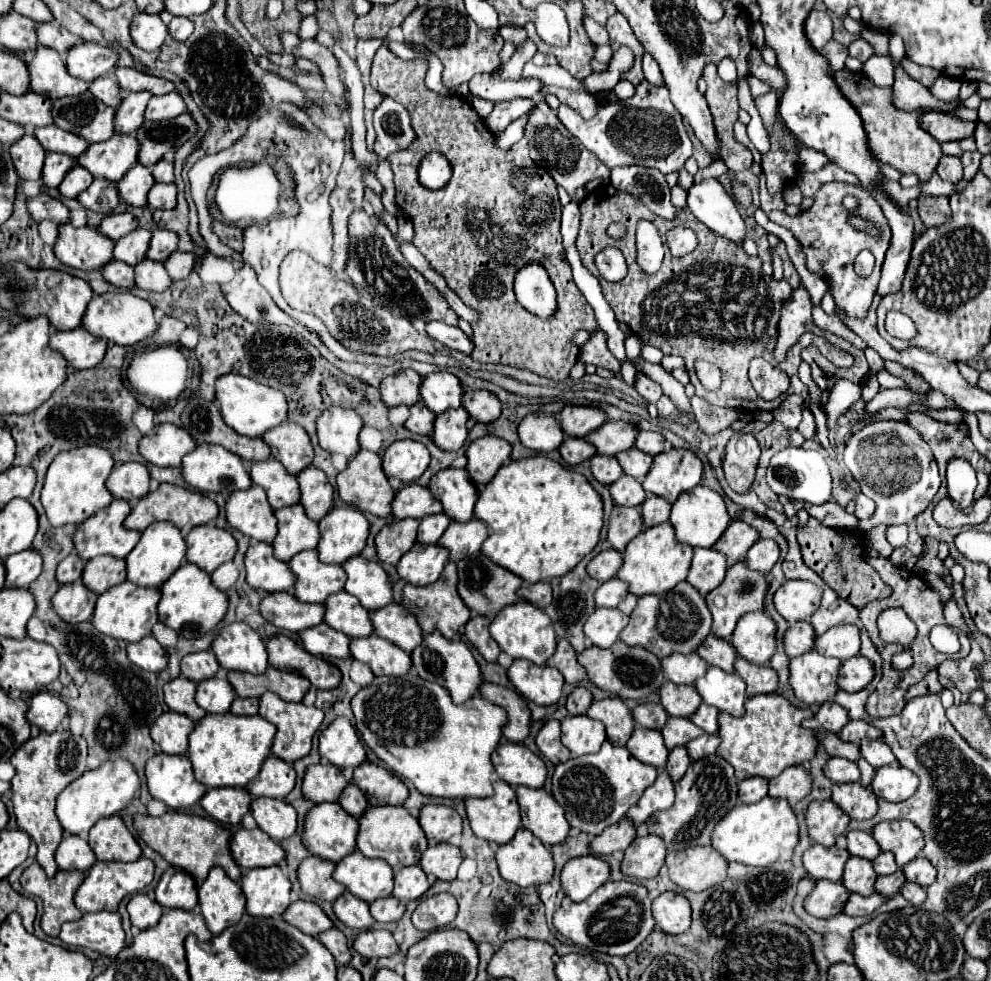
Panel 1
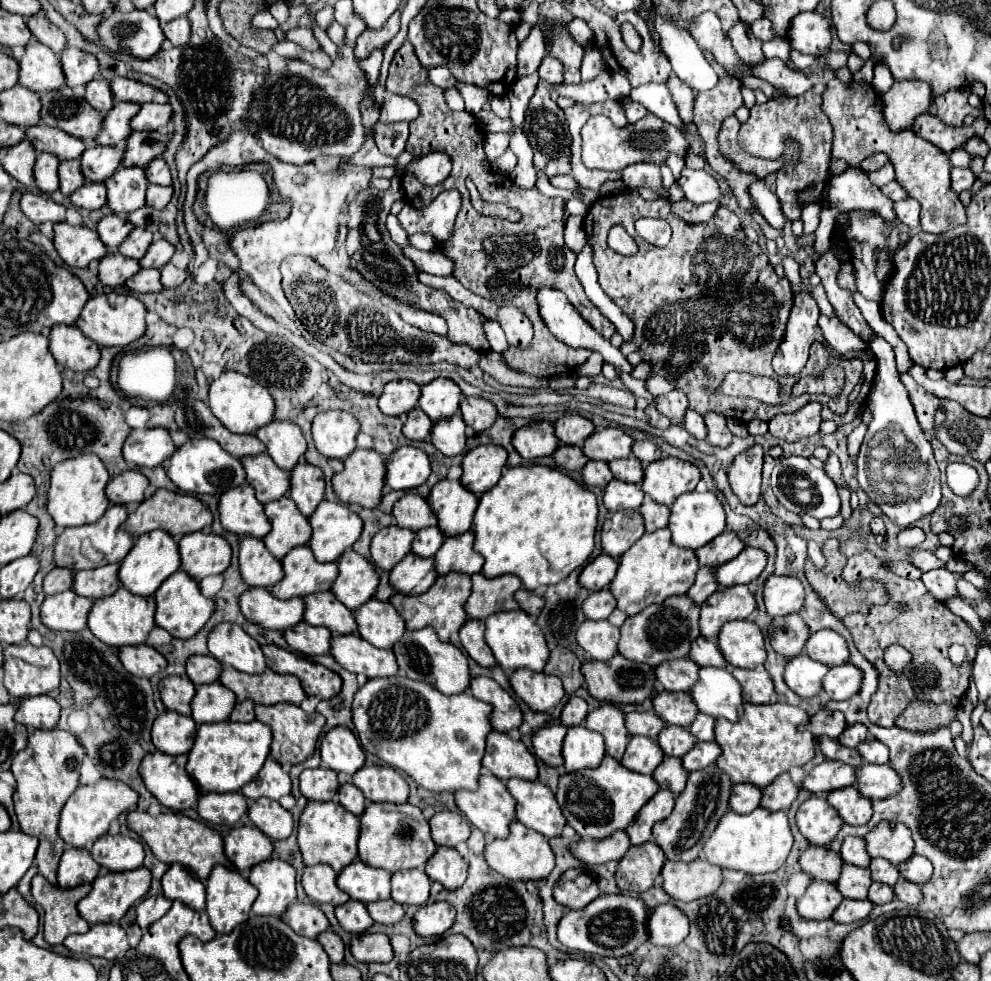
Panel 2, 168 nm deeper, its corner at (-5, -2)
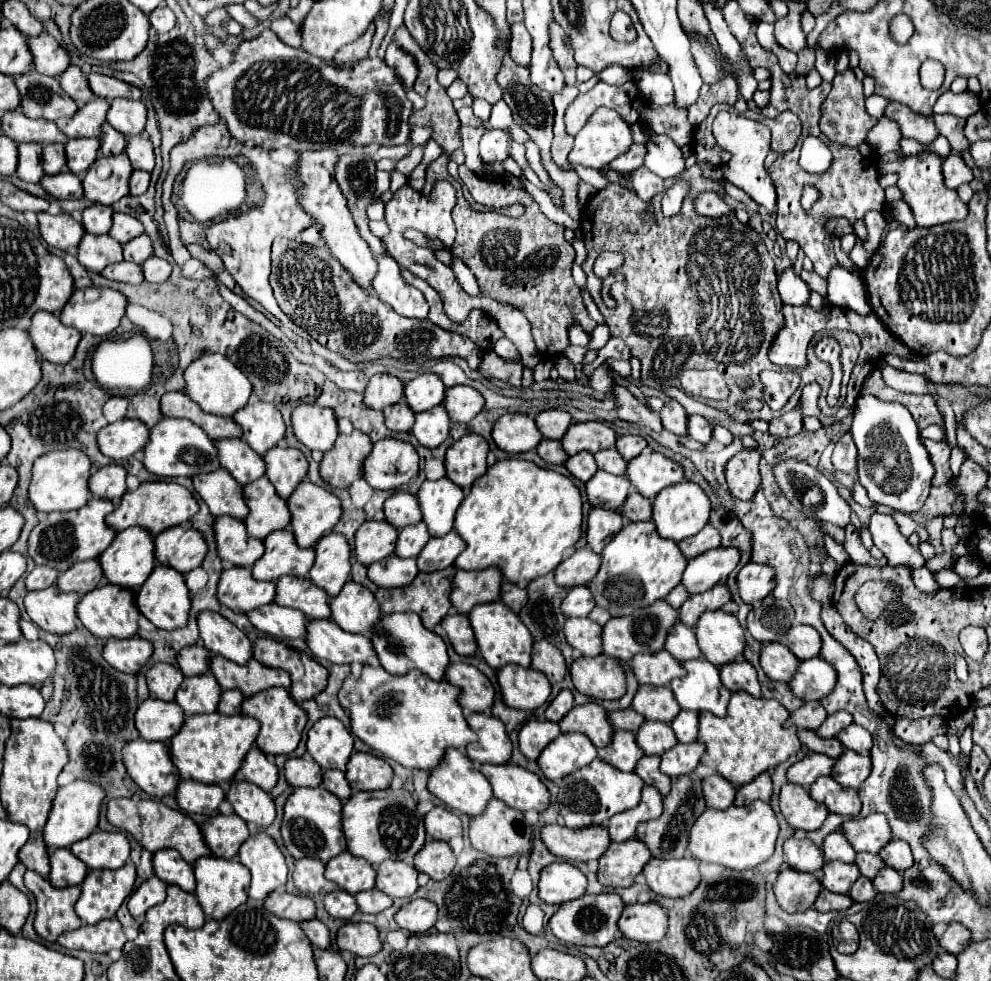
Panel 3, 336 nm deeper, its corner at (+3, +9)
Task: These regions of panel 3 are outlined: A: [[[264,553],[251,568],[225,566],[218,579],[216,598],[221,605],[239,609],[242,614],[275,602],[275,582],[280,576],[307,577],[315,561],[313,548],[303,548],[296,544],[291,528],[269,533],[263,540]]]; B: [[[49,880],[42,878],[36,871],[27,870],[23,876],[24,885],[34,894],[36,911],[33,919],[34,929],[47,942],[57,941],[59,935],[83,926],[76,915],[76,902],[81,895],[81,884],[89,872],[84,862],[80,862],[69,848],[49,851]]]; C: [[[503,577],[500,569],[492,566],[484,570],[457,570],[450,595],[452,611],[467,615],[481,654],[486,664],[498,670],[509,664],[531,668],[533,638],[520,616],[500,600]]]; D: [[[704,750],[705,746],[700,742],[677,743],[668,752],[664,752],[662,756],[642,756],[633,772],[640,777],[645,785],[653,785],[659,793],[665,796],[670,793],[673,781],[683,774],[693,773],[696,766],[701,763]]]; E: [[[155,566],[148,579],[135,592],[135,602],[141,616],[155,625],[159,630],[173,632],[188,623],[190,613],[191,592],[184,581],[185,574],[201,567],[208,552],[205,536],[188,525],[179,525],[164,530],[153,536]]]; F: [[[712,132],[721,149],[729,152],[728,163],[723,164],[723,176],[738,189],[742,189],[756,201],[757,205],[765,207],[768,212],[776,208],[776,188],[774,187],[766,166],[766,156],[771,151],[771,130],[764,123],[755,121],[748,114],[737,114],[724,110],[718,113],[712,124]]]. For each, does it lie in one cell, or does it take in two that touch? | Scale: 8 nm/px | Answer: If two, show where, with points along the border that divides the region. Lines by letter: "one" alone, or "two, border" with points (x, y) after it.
A: two, border (251, 568), (251, 574), (258, 580), (272, 580), (274, 582)
B: two, border (49, 880), (52, 885), (58, 888), (70, 885), (80, 886)
C: two, border (499, 600), (480, 602), (466, 614)
D: two, border (661, 756), (658, 768), (672, 781)
E: two, border (156, 563), (173, 568), (183, 576)
F: one

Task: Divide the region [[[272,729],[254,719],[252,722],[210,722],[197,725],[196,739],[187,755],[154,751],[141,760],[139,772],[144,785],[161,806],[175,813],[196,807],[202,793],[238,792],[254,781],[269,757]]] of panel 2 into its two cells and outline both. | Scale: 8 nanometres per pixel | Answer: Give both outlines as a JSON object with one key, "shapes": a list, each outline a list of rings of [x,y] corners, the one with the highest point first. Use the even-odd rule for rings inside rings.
{"shapes":[[[[254,719],[252,722],[210,722],[197,725],[196,739],[190,752],[186,770],[202,793],[238,792],[254,781],[269,757],[272,729]]],[[[154,751],[141,760],[139,772],[144,785],[161,806],[175,813],[196,807],[202,790],[188,771],[185,754],[170,755]]]]}

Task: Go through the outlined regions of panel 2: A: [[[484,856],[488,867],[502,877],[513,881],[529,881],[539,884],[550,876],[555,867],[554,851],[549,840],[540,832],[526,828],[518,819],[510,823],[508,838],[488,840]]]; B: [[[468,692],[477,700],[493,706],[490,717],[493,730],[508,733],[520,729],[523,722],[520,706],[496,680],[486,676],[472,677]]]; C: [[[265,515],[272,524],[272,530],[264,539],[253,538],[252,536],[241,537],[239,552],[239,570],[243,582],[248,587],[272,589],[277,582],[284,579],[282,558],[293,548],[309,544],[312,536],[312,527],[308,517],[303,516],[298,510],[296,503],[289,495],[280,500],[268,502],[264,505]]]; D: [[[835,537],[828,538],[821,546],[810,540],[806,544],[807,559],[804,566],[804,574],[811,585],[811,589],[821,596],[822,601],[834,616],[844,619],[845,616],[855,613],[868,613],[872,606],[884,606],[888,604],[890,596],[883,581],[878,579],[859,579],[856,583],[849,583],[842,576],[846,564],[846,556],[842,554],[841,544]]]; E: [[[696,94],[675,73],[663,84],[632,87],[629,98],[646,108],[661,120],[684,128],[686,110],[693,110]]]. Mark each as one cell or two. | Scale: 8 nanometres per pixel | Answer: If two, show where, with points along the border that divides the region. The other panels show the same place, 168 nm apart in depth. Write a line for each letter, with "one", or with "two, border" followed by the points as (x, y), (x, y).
A: one
B: one
C: two, border (263, 539), (264, 546), (280, 561)
D: two, border (821, 546), (820, 550), (825, 561), (822, 567), (817, 567), (807, 559)
E: two, border (665, 83), (664, 85), (675, 103), (679, 117), (685, 122)

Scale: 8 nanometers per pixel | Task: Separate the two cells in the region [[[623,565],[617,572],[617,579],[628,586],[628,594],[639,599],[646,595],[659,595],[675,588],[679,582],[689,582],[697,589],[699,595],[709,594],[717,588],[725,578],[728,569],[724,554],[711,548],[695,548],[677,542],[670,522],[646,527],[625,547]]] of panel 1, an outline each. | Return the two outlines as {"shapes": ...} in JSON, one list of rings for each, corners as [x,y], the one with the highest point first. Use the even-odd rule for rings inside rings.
{"shapes":[[[[670,522],[646,527],[625,547],[623,565],[617,572],[617,579],[628,586],[628,594],[639,599],[646,595],[659,595],[675,588],[679,582],[686,581],[690,570],[694,549],[687,544],[677,542]]],[[[698,547],[694,549],[694,556],[686,576],[686,582],[696,588],[699,595],[705,597],[723,582],[727,569],[728,562],[724,554],[711,548]]]]}

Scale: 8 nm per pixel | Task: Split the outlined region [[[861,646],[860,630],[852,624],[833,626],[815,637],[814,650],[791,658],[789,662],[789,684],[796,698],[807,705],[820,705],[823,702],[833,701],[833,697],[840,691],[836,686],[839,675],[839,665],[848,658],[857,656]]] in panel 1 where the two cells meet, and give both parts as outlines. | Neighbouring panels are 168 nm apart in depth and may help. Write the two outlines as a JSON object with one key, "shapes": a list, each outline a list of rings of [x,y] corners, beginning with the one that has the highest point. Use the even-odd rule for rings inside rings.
{"shapes":[[[[852,624],[833,626],[815,637],[814,650],[840,662],[857,656],[861,646],[860,630]]],[[[809,650],[791,658],[789,662],[789,684],[796,698],[807,705],[820,705],[833,701],[833,697],[840,691],[836,686],[841,662],[837,658],[830,658]]]]}

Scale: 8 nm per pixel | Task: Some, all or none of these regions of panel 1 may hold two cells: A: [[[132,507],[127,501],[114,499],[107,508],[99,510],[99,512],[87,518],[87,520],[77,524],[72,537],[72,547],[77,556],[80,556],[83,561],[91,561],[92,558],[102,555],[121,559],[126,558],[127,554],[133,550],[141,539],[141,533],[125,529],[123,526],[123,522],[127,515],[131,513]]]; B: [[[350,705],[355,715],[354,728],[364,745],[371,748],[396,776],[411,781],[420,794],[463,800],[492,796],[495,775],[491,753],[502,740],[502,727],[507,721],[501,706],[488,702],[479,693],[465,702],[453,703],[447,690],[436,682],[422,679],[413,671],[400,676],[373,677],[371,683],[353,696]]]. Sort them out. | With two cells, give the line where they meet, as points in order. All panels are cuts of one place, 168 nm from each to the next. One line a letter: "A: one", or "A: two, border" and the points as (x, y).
A: one
B: one

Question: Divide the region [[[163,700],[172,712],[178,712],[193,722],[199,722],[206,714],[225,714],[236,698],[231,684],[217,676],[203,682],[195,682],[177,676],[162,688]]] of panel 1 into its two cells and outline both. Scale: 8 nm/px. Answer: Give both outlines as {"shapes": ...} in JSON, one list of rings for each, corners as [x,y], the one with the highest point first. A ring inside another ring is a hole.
{"shapes":[[[[180,675],[166,682],[162,690],[163,700],[170,711],[183,714],[193,722],[199,722],[203,716],[206,716],[202,708],[195,703],[195,682]]],[[[217,676],[196,684],[195,703],[206,714],[225,714],[230,711],[230,706],[236,694],[231,684],[225,678]]]]}

